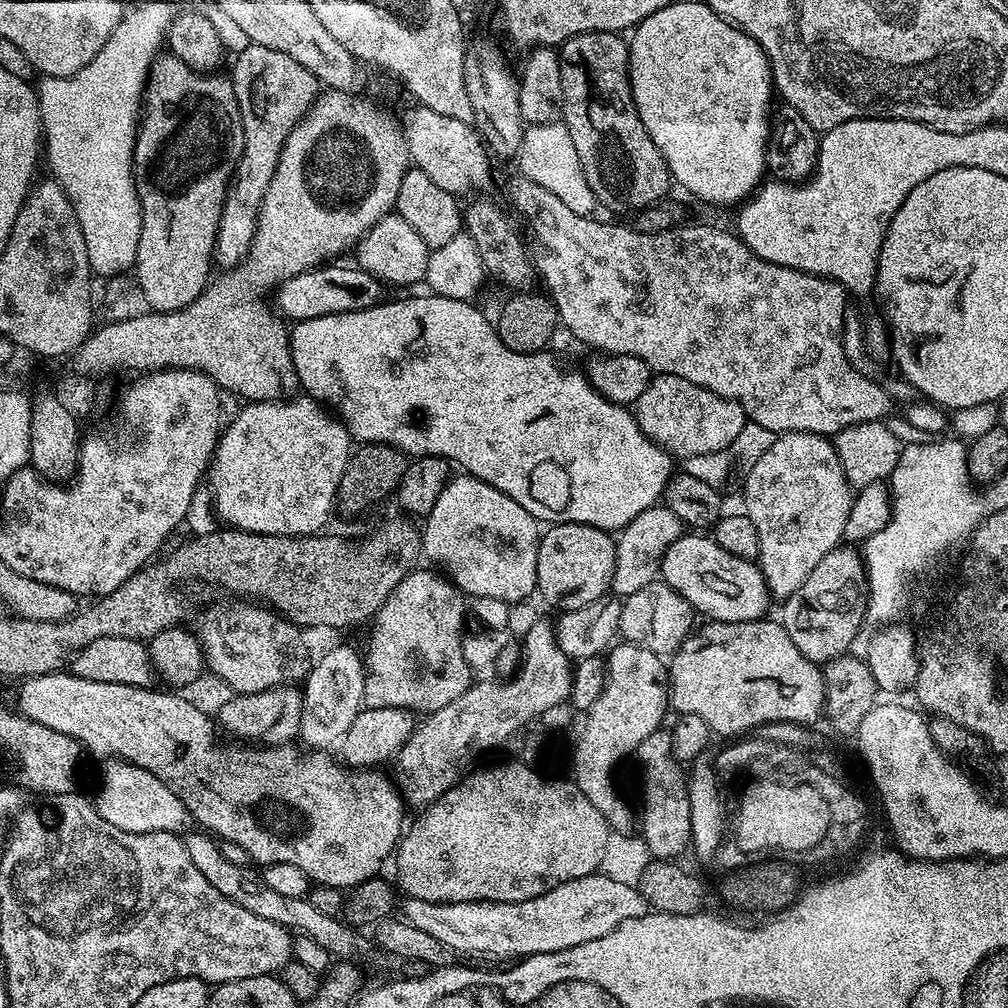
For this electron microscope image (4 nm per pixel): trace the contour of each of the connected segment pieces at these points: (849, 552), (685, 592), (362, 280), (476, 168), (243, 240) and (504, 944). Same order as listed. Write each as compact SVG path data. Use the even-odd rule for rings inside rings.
M841 546L830 550L830 554L810 570L810 578L783 600L781 608L784 609L778 615L779 623L784 625L786 634L790 634L794 646L798 646L810 661L819 664L845 655L855 642L860 627L866 624L868 571L864 568L863 555L852 548L855 547Z
M708 534L680 536L662 558L659 579L682 594L682 598L690 602L693 613L700 615L701 612L709 621L750 622L767 613L764 611L768 608L770 593L759 563L722 550Z
M328 262L309 272L294 274L286 282L282 282L274 292L274 308L285 321L295 322L322 318L326 314L342 314L372 308L385 299L385 285L374 274L366 269L353 266L351 263ZM352 267L352 268L351 268ZM276 296L276 304L275 304Z
M412 106L412 109L402 116L402 127L409 161L450 195L464 198L471 188L484 188L491 182L492 164L488 161L489 149L469 121L450 118L446 114L438 114L438 110L423 106Z
M249 42L246 50L235 53L233 60L236 61L232 64L230 79L242 114L244 149L232 173L216 235L214 260L224 270L236 267L252 245L262 198L270 186L270 178L274 178L282 146L290 130L312 109L322 91L316 76L310 74L306 66L298 66L290 54L282 54L282 50L270 50L270 46Z
M603 874L564 882L538 898L517 904L489 900L439 904L412 896L403 904L402 918L406 923L438 938L444 949L451 950L457 957L508 960L504 962L594 942L594 938L610 934L622 922L643 916L646 911L646 903L636 886L616 882Z

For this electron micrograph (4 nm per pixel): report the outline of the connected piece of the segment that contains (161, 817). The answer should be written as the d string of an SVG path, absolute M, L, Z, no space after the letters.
M119 758L105 761L100 786L94 803L102 818L127 833L175 832L188 833L193 827L192 815L185 808L180 796L156 775L140 766Z

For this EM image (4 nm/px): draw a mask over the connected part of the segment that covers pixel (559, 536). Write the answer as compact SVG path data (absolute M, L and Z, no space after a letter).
M553 524L541 535L536 586L548 604L560 612L578 610L600 600L612 587L616 542L601 528L585 524Z

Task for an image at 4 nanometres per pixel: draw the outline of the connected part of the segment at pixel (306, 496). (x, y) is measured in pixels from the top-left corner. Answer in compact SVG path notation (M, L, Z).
M297 394L287 400L258 400L255 402L248 402L243 405L244 409L233 418L232 421L227 421L226 427L221 431L219 440L216 441L216 452L212 455L211 465L206 473L206 484L210 489L210 499L212 501L212 507L216 513L217 521L223 522L224 520L229 529L240 528L244 532L253 532L254 534L266 534L267 536L314 536L325 531L324 528L328 524L328 519L332 516L332 511L335 513L338 508L338 497L340 494L340 483L344 477L344 471L348 469L348 462L352 459L352 453L354 451L354 441L352 435L348 433L348 429L340 423L339 419L325 405L321 404L320 401L312 399L311 396L307 394Z

